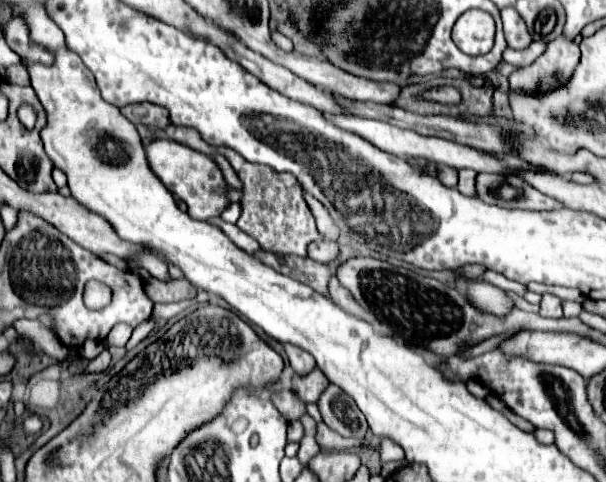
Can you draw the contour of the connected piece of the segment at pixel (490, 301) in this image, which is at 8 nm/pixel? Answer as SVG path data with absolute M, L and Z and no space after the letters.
M473 283L467 289L467 299L479 307L485 313L493 313L493 315L505 315L511 311L513 301L507 297L505 291L501 291L495 285L487 285L487 283Z

